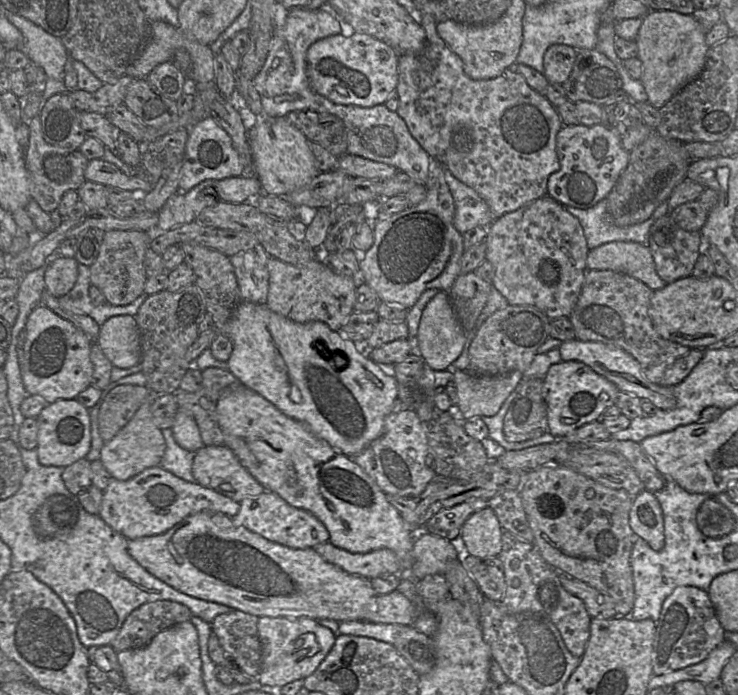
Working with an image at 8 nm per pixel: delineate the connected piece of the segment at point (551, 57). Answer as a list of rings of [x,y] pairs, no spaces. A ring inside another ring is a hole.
[[[553,44],[543,58],[544,76],[549,83],[564,83],[571,74],[577,50],[565,44]]]

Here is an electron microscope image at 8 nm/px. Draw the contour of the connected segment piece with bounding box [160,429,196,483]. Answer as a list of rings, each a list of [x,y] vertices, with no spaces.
[[[171,429],[161,430],[166,443],[166,449],[160,466],[187,482],[196,482],[192,475],[192,463],[195,452],[181,448],[174,440]]]

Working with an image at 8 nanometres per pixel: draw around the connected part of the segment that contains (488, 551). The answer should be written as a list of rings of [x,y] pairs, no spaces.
[[[487,507],[473,513],[465,521],[460,536],[467,554],[495,558],[501,552],[503,531],[495,512]]]

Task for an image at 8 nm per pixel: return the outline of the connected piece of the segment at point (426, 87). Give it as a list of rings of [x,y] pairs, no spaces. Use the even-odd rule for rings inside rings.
[[[421,13],[420,25],[425,30],[426,44],[421,52],[407,53],[398,58],[398,84],[396,92],[399,96],[399,106],[396,112],[405,121],[409,132],[420,146],[434,159],[441,162],[444,167],[461,182],[474,189],[488,204],[495,220],[503,214],[514,211],[547,194],[549,176],[560,169],[560,162],[556,152],[556,136],[563,123],[555,106],[541,93],[532,89],[525,78],[518,72],[506,69],[495,78],[474,80],[467,76],[463,69],[461,58],[454,53],[437,32],[437,21],[428,13]]]

